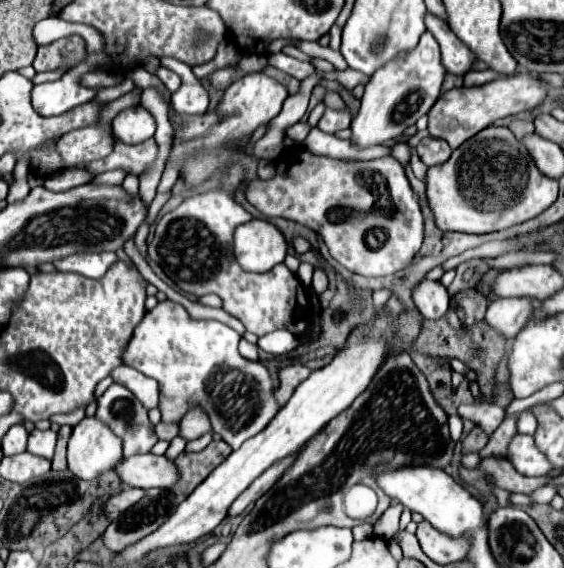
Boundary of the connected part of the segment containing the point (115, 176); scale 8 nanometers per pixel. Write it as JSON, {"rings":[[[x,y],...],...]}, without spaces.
{"rings":[[[110,170],[104,174],[94,176],[94,180],[90,180],[90,184],[98,184],[98,186],[120,186],[126,174],[122,174],[122,170]]]}

